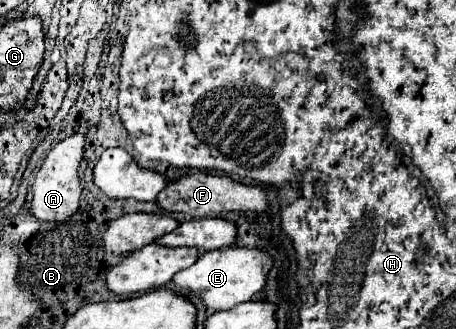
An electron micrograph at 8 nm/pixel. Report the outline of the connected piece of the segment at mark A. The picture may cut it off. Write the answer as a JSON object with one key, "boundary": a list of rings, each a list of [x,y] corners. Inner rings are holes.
{"boundary":[[[75,133],[51,149],[51,153],[43,161],[33,181],[33,201],[31,201],[33,217],[46,222],[61,223],[68,221],[69,217],[79,209],[81,187],[79,187],[77,167],[83,157],[83,145],[85,145],[85,137],[81,133]]]}

